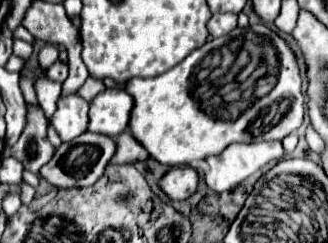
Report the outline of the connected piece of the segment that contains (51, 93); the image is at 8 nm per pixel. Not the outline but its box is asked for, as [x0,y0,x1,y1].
[35,68,61,118]

